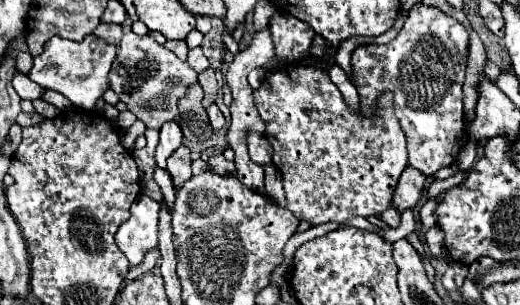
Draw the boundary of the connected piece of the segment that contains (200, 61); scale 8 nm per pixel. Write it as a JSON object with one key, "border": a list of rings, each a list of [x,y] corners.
{"border":[[[195,47],[195,49],[191,49],[189,51],[189,65],[197,71],[197,73],[201,73],[201,71],[205,71],[207,67],[209,67],[209,59],[203,55],[203,51],[201,51],[201,47]]]}

